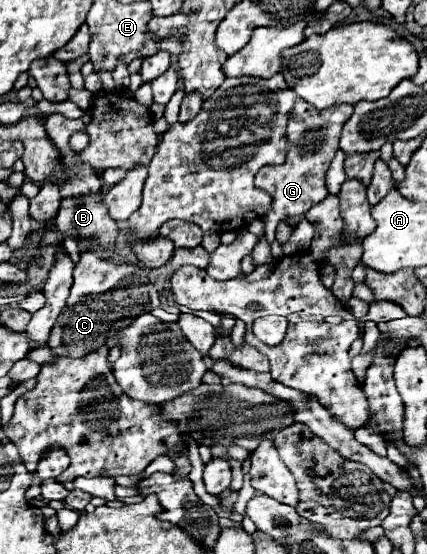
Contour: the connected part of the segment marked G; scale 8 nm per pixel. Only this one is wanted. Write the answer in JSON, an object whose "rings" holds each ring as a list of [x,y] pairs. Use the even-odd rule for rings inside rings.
{"rings":[[[302,98],[296,100],[288,126],[286,126],[286,160],[284,164],[263,166],[260,174],[256,174],[256,186],[266,190],[272,196],[272,208],[268,210],[264,224],[266,224],[266,240],[274,242],[274,230],[278,222],[286,220],[288,216],[298,216],[308,212],[312,206],[322,202],[328,196],[326,188],[326,170],[330,168],[330,162],[338,150],[338,140],[344,122],[352,116],[354,106],[350,104],[336,104],[326,110],[316,110]]]}

